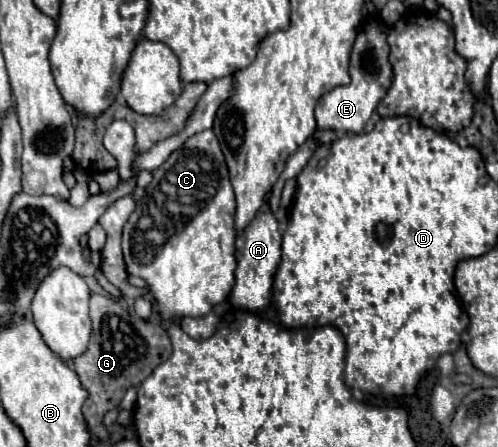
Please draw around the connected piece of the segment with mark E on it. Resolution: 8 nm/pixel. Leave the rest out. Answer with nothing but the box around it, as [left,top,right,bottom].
[315,18,393,132]

